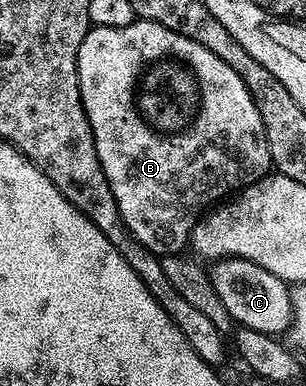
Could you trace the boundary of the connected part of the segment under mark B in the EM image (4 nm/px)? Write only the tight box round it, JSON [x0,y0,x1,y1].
[78,19,272,255]

